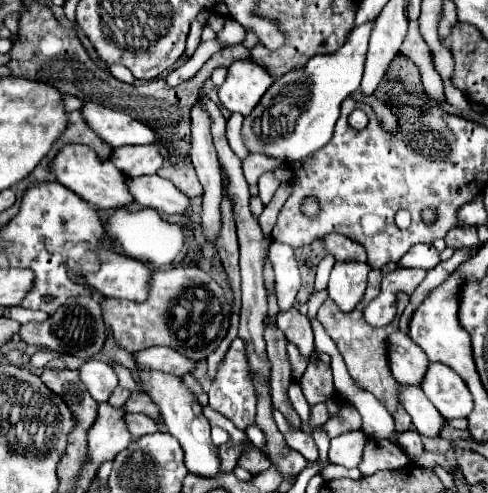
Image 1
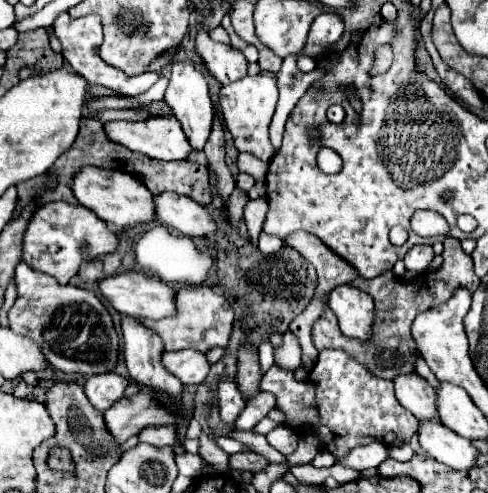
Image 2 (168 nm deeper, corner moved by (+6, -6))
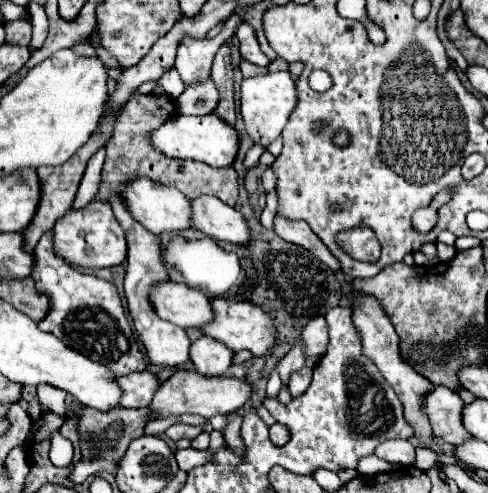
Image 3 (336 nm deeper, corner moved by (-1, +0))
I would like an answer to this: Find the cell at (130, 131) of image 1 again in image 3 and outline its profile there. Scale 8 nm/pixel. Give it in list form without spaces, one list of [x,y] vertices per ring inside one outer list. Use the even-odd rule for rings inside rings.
[[[216,114],[192,118],[192,116],[174,116],[156,132],[152,132],[154,146],[170,158],[192,158],[206,162],[214,168],[228,168],[232,166],[238,148],[240,148],[240,134],[234,126],[226,124]]]

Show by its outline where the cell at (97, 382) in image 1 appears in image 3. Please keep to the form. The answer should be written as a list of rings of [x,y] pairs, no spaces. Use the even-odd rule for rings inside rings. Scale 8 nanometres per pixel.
[[[134,372],[118,378],[118,386],[122,388],[122,406],[124,408],[144,408],[152,402],[156,394],[156,386],[160,386],[160,378],[152,372]]]

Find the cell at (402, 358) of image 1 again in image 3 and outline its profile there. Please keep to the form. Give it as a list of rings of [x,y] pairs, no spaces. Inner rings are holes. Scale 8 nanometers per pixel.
[[[436,386],[430,394],[424,396],[422,408],[428,414],[432,430],[438,438],[446,440],[452,446],[460,446],[472,438],[468,430],[464,430],[462,418],[460,418],[464,402],[450,388]]]

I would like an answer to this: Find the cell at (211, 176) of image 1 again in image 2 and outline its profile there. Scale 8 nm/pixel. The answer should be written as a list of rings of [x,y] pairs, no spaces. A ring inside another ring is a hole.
[[[191,60],[177,62],[173,66],[171,78],[169,78],[169,88],[167,88],[163,100],[171,106],[173,116],[181,122],[181,128],[183,128],[189,144],[193,144],[193,150],[203,152],[211,126],[213,126],[213,104],[211,104],[211,98],[207,92],[207,82],[205,82],[203,74],[193,66]]]

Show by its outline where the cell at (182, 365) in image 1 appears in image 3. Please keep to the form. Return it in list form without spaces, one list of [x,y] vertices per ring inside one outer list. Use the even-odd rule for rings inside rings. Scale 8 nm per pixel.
[[[208,336],[196,338],[190,346],[190,360],[204,376],[222,376],[232,366],[232,358],[234,350]]]

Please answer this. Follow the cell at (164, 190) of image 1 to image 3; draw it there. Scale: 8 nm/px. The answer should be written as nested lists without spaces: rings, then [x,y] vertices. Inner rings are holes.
[[[200,196],[192,200],[194,228],[202,234],[232,244],[248,246],[252,242],[246,218],[236,208],[216,200],[214,196]]]

